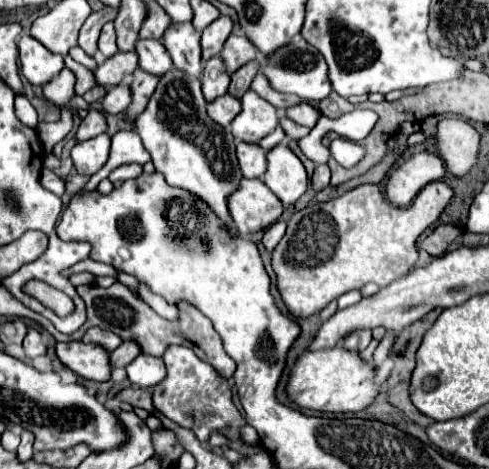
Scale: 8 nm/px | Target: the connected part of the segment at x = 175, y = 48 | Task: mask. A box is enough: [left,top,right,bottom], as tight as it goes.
[163,23,203,79]

